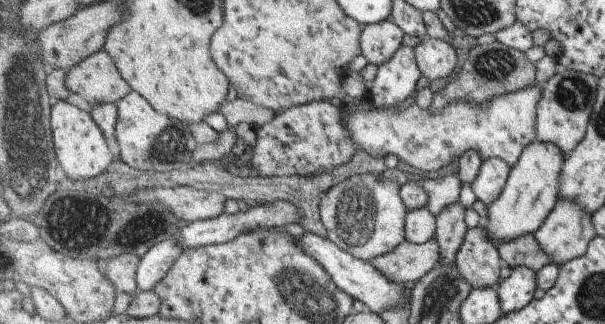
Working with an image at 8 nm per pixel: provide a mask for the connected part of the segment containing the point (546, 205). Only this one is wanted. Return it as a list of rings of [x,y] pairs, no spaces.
[[[540,140],[532,142],[511,170],[502,196],[490,205],[488,218],[481,220],[490,240],[496,243],[500,240],[516,240],[538,231],[563,198],[560,196],[560,180],[563,179],[566,164],[567,155],[555,143],[542,143]]]

